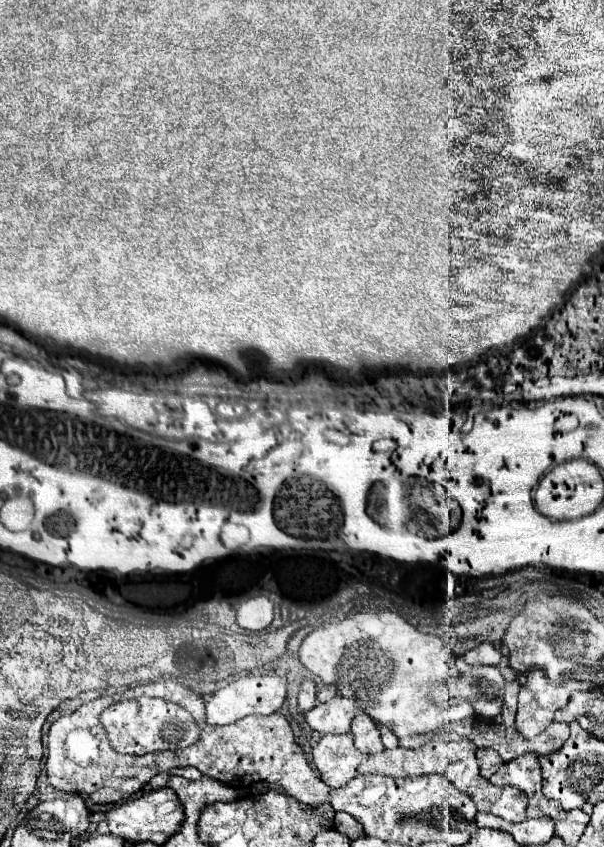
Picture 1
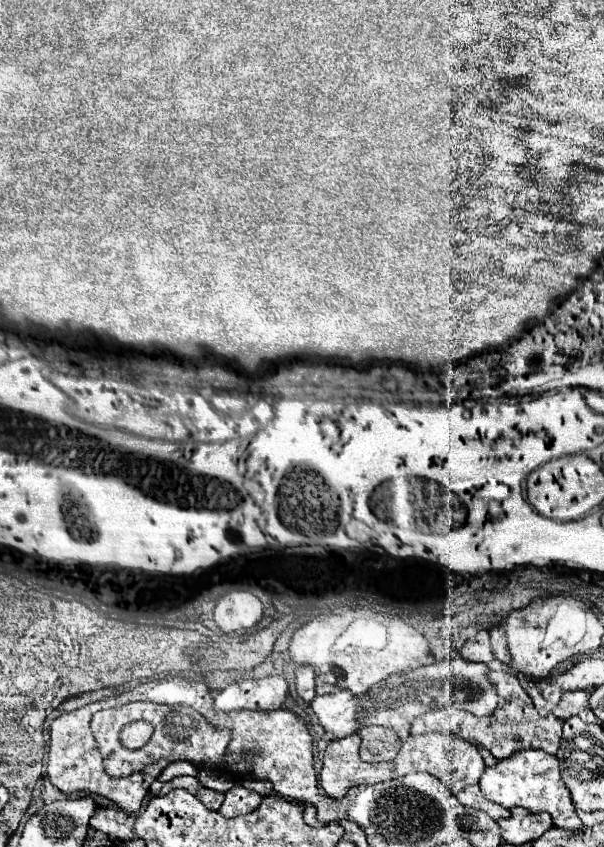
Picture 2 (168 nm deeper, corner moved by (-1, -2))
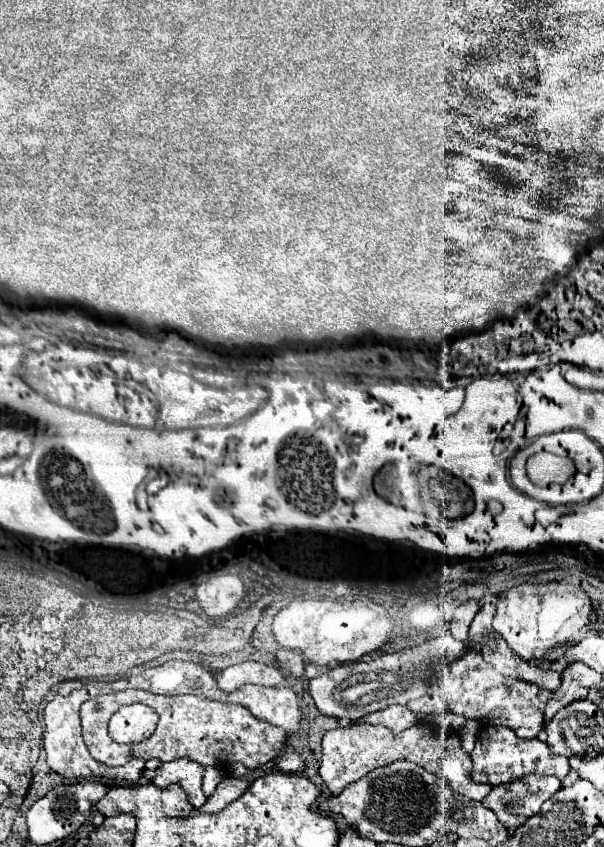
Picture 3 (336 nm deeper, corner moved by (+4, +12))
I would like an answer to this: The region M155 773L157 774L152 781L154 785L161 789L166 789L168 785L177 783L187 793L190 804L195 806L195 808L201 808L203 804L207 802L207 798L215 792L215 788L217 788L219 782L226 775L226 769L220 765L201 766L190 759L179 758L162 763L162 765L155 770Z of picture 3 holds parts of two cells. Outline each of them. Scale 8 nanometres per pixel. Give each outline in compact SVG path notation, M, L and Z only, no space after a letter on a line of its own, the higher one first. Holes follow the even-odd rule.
M179 758L162 763L155 770L157 774L152 782L161 789L177 783L187 793L190 804L195 808L201 808L207 802L207 796L202 788L203 772L204 766L190 759Z
M208 765L204 766L202 788L204 790L205 796L210 797L210 795L215 792L215 788L219 785L219 782L226 775L226 769L220 765Z

